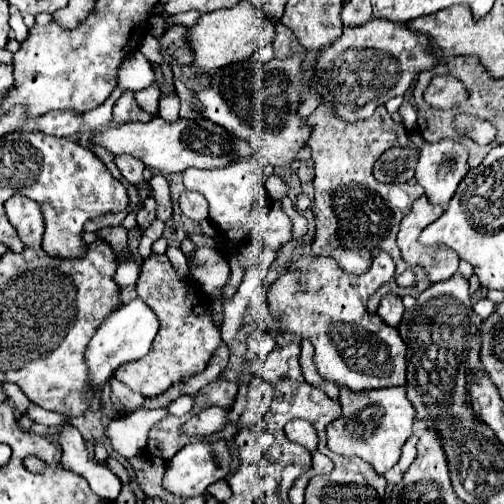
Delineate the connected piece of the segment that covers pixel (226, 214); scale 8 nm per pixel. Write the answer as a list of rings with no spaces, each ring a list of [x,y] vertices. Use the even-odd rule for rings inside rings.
[[[245,156],[241,160],[235,160],[235,164],[217,170],[185,170],[183,176],[183,184],[187,190],[197,190],[207,198],[209,220],[215,224],[215,228],[219,228],[223,240],[233,246],[243,244],[251,232],[251,226],[261,220],[271,208],[271,200],[265,190],[267,178],[257,158],[253,156]]]

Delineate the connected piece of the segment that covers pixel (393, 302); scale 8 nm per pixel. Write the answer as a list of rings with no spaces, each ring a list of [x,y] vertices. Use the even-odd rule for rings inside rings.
[[[387,294],[383,296],[379,308],[377,308],[377,314],[381,316],[381,320],[393,328],[399,328],[401,324],[401,316],[403,316],[405,308],[401,304],[401,298],[395,296],[395,294]]]

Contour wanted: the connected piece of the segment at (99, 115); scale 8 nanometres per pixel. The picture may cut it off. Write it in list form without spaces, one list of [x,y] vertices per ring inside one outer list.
[[[116,86],[111,93],[111,96],[109,96],[109,98],[99,106],[99,108],[85,112],[85,114],[83,114],[83,116],[85,116],[83,128],[85,128],[85,130],[95,130],[95,128],[101,128],[101,126],[109,124],[109,122],[113,120],[113,116],[111,116],[111,108],[113,108],[115,100],[118,100],[121,94],[123,94],[123,92],[121,92],[121,90]]]

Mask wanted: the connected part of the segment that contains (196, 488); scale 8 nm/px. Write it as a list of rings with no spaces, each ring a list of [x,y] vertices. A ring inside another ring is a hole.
[[[217,440],[217,442],[191,442],[187,446],[183,446],[167,464],[167,472],[163,478],[163,488],[181,496],[181,498],[193,498],[199,494],[205,494],[207,486],[227,478],[229,470],[231,470],[231,450],[229,444],[225,440]]]

